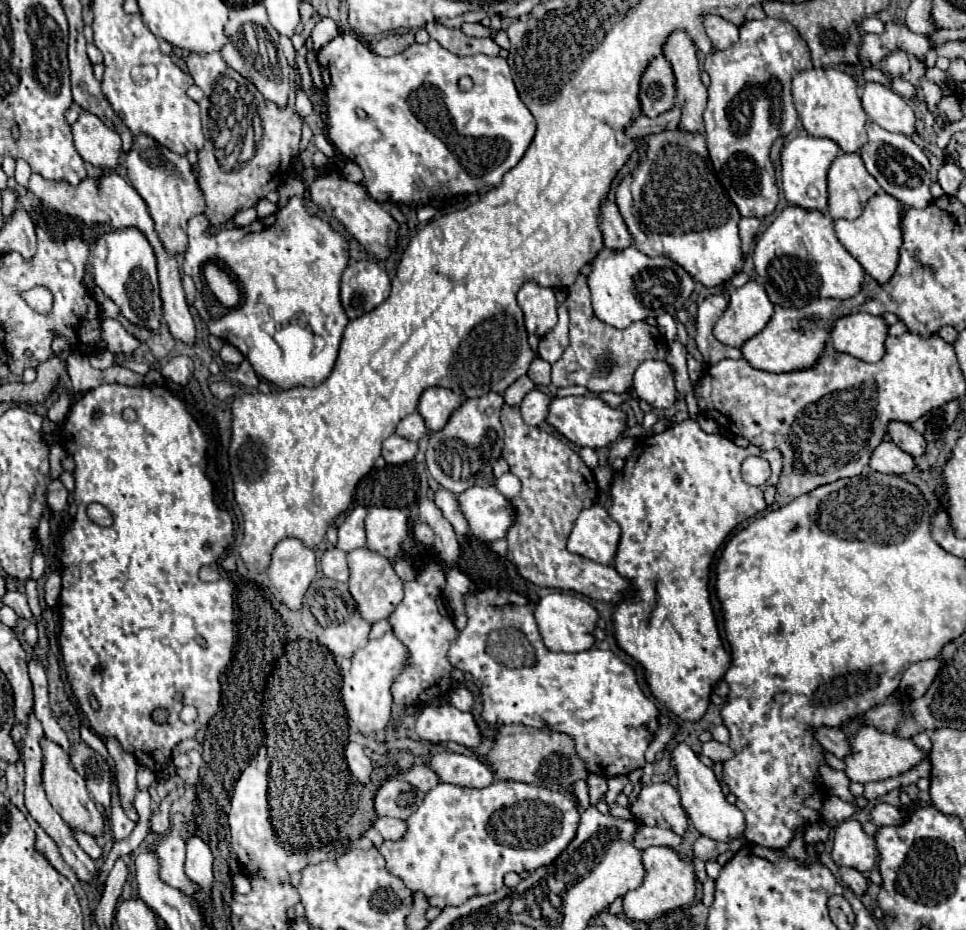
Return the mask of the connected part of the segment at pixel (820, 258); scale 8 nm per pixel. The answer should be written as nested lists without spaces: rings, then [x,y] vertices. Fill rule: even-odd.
[[[787,206],[757,240],[755,270],[773,304],[801,308],[819,298],[845,300],[861,290],[863,266],[843,248],[833,230],[833,220],[823,212]]]

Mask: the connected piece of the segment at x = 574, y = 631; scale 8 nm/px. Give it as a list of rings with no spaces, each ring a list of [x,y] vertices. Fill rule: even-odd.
[[[553,592],[539,600],[535,608],[535,620],[539,624],[539,632],[543,636],[543,642],[549,650],[555,652],[581,652],[589,650],[595,642],[595,626],[599,620],[599,612],[595,606],[591,606],[587,600],[565,594],[565,592]]]

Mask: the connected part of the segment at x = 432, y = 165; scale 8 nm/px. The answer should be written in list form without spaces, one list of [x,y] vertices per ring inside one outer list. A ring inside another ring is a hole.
[[[341,32],[339,36],[329,40],[319,50],[317,62],[321,66],[321,76],[323,76],[323,84],[325,84],[325,96],[327,96],[327,112],[325,112],[327,136],[349,160],[359,164],[359,168],[365,174],[365,188],[377,202],[395,202],[395,204],[413,204],[415,206],[415,204],[425,204],[431,198],[455,196],[455,194],[477,194],[477,192],[485,192],[489,188],[497,188],[501,178],[505,176],[505,172],[511,170],[523,158],[525,150],[529,148],[529,144],[535,136],[535,118],[529,112],[529,108],[523,104],[523,100],[519,98],[519,92],[517,92],[515,82],[511,78],[511,68],[509,68],[505,58],[491,58],[491,56],[485,56],[485,54],[475,54],[475,56],[463,56],[461,58],[461,56],[449,52],[447,48],[443,48],[435,40],[431,40],[429,44],[413,44],[397,56],[381,58],[375,52],[371,52],[357,36],[353,36],[349,32]],[[461,76],[471,76],[473,78],[475,86],[469,92],[463,92],[455,84],[455,80],[459,80]],[[357,108],[363,108],[367,112],[365,120],[357,116]]]

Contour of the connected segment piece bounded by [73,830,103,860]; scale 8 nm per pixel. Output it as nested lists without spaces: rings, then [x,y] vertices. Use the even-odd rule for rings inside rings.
[[[73,830],[73,836],[75,836],[75,840],[79,842],[79,846],[81,846],[93,860],[101,860],[101,858],[103,858],[103,850],[101,850],[101,846],[97,846],[97,842],[95,842],[93,836],[83,834],[83,832],[77,832],[77,830]]]

